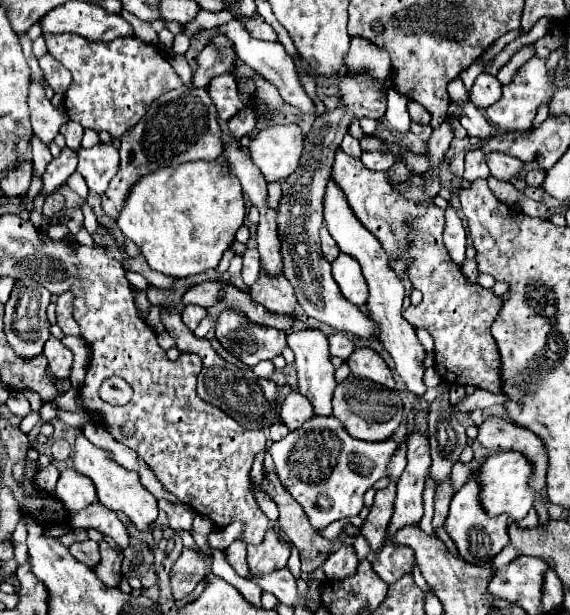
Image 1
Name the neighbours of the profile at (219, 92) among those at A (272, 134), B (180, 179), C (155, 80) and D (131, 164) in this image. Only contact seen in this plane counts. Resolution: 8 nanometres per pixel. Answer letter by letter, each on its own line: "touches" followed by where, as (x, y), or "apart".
A: apart
B: apart
C: apart
D: touches (212, 101)

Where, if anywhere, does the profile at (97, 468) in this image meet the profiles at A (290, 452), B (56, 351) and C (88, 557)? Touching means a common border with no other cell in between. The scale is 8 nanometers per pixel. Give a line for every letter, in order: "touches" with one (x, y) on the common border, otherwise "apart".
A: apart
B: apart
C: apart

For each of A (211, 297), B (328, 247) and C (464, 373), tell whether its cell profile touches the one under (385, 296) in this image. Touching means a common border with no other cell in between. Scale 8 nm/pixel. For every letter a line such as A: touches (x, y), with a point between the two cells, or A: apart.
A: apart
B: touches (332, 237)
C: touches (359, 220)

